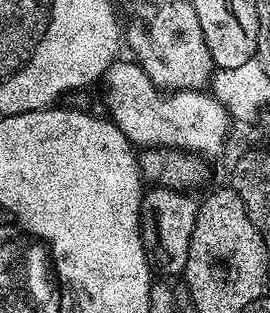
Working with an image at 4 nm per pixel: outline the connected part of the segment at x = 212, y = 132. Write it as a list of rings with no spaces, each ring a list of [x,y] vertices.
[[[114,60],[105,73],[105,106],[107,117],[114,122],[137,148],[160,148],[184,151],[208,160],[225,150],[231,119],[228,110],[212,93],[199,90],[167,90],[158,88],[136,61]]]

